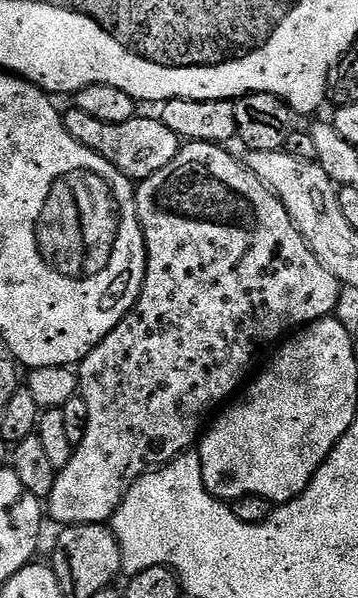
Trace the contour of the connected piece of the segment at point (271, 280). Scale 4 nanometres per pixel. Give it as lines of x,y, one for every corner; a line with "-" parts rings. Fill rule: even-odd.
200,140
184,143
177,158
173,158
169,166
157,170
157,174
149,178
138,181
135,190
135,209
147,247
147,273
143,279
143,292
129,310
129,314
125,314
123,321
77,365
78,395
83,396
85,406
89,406
89,426
85,426
85,438
81,438
81,442
74,445
67,465
56,471
53,490
45,497
46,515
50,519
52,516
59,526
107,524
121,506
133,482
137,482
144,472
167,464
176,456
182,456
200,439
205,421
244,387
245,381
252,375
251,367
254,366
255,359
270,344
278,345
285,334
294,333
300,326
312,324
314,320
326,320
335,311
341,291
340,280
329,270
325,270
317,254
313,254
313,250
297,230
293,218
289,218
283,203
247,169
242,159
234,160
227,151
226,147
206,144

